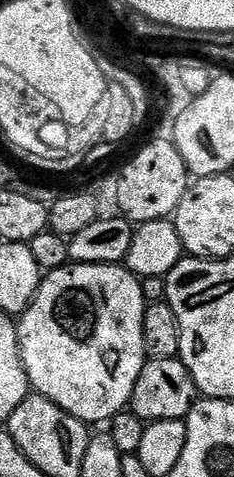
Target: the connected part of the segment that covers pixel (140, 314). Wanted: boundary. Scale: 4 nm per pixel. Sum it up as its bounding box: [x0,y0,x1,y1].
[18,262,146,425]

